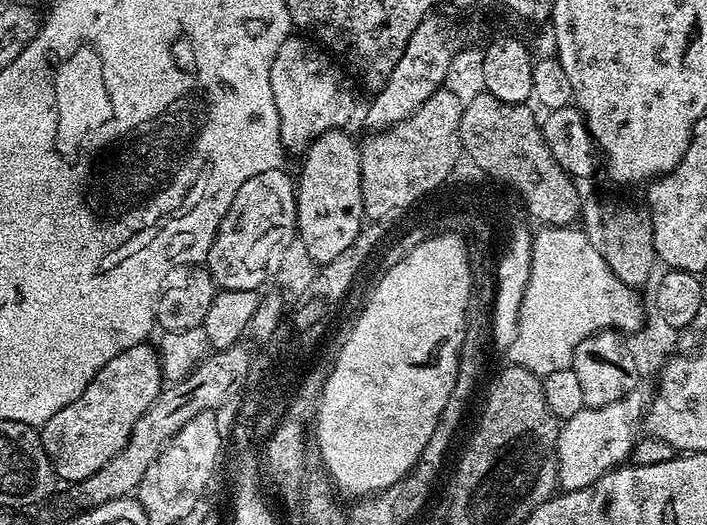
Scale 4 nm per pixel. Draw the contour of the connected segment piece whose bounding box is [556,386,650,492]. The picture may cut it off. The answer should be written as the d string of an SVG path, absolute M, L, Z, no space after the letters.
M644 386L630 390L618 402L601 408L584 408L574 418L563 421L556 447L556 483L564 492L582 490L598 478L621 465L632 455L638 441L638 425L643 421L650 403L650 392Z

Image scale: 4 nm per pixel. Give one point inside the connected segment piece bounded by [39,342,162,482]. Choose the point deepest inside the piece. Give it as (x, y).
(82, 438)

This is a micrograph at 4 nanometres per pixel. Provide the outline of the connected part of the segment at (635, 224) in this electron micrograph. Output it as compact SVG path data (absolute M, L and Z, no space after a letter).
M589 200L583 203L580 217L580 226L587 236L594 250L602 255L603 260L618 279L631 288L638 288L650 276L654 266L657 265L656 251L654 250L652 213L645 205L632 206L620 202L604 202L602 200Z

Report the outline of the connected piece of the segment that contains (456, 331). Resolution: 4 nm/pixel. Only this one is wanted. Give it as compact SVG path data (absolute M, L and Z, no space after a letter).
M441 234L432 236L429 240L422 241L420 245L414 246L404 260L397 265L387 269L383 273L384 277L376 284L376 289L368 296L368 301L364 304L364 309L360 312L360 317L356 320L356 325L348 332L348 337L344 340L344 345L339 345L336 352L336 364L329 374L320 402L317 406L314 417L316 424L316 434L314 430L314 444L320 449L321 462L328 474L332 484L341 492L344 491L348 498L370 497L377 492L383 492L390 485L406 475L408 471L418 462L419 455L430 442L430 434L434 434L434 426L438 426L442 410L454 390L456 375L460 369L460 358L464 352L464 341L466 339L466 329L468 324L468 299L472 296L472 268L468 265L468 252L464 249L464 244L459 235Z

